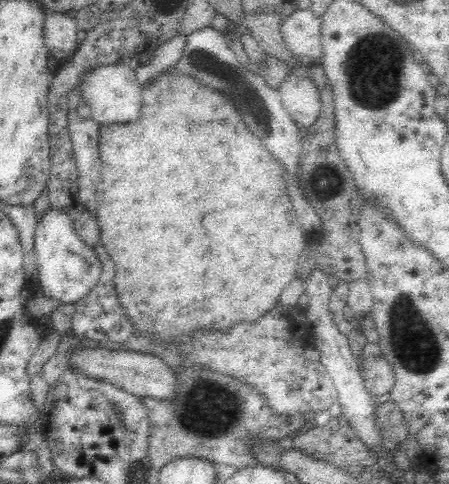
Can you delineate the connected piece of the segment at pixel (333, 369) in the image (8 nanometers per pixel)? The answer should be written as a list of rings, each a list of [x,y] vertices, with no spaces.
[[[316,267],[310,272],[310,276],[304,284],[304,292],[310,296],[306,316],[312,325],[310,331],[316,339],[314,348],[320,351],[319,361],[333,379],[334,387],[338,391],[338,402],[342,405],[342,416],[352,425],[352,429],[356,429],[358,440],[374,448],[380,444],[379,428],[375,422],[376,405],[373,403],[372,395],[368,394],[366,387],[364,387],[364,379],[360,375],[357,357],[351,352],[348,338],[340,333],[334,314],[330,313],[329,301],[333,290],[328,284],[328,276],[321,268]]]

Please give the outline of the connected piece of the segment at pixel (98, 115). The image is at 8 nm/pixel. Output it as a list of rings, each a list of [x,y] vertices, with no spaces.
[[[122,64],[100,65],[86,74],[80,91],[90,108],[91,118],[102,125],[126,124],[140,117],[142,109],[142,85],[137,81],[135,70]]]

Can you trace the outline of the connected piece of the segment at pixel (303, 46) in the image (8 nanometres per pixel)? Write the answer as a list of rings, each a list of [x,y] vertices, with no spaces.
[[[310,8],[292,11],[281,22],[281,37],[294,55],[310,56],[318,64],[322,58],[321,17]]]

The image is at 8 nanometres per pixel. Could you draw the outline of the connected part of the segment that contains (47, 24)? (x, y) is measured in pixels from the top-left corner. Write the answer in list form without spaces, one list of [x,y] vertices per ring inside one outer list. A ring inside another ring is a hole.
[[[45,13],[43,37],[53,60],[70,57],[75,52],[78,48],[78,31],[75,18],[70,18],[66,13]]]

